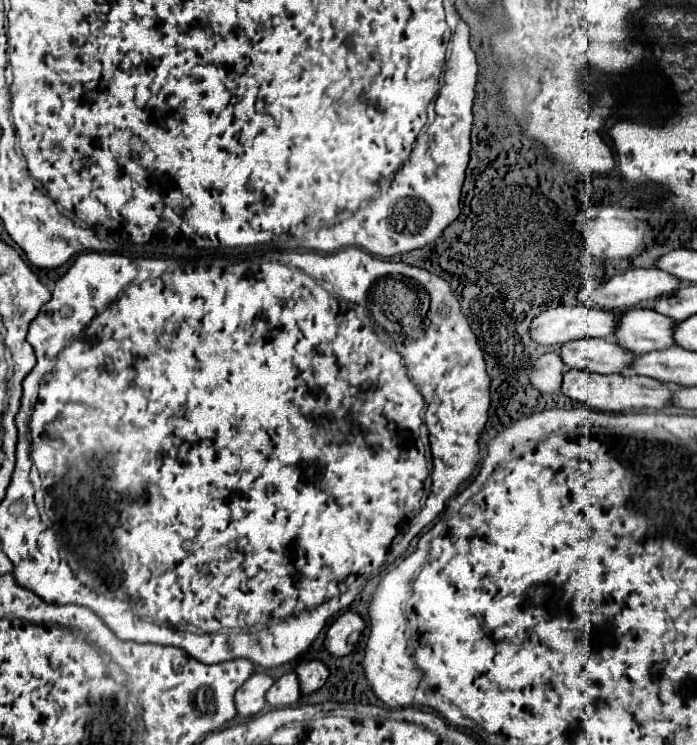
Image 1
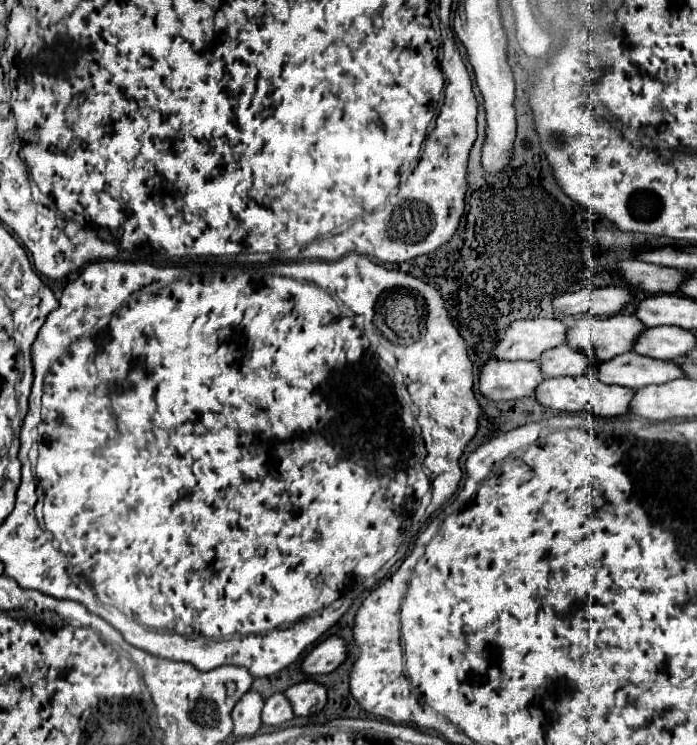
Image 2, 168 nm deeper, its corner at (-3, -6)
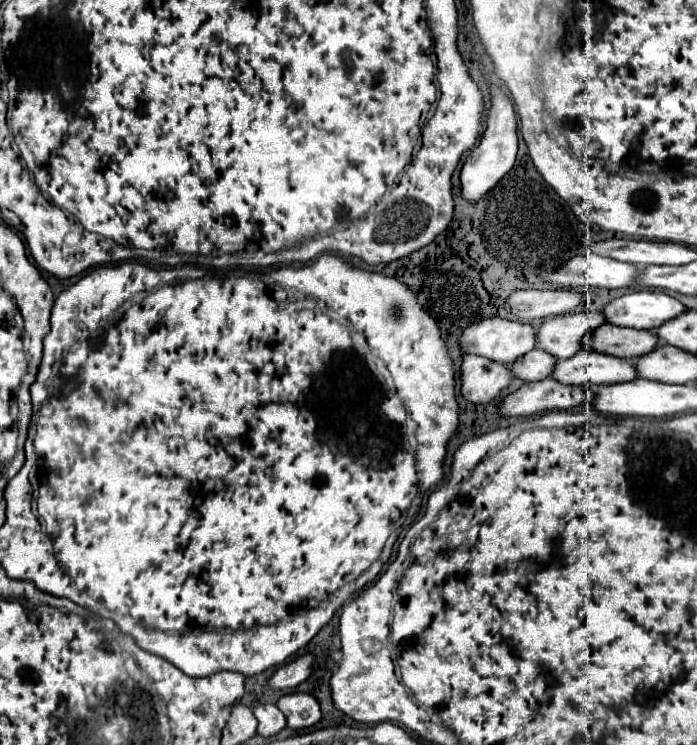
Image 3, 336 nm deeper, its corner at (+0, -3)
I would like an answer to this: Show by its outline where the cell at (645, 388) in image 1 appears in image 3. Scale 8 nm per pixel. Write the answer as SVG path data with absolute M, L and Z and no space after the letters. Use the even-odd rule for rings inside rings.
M552 378L524 384L520 390L508 394L498 406L500 416L532 416L546 410L568 410L584 404L592 394L584 386L558 384Z

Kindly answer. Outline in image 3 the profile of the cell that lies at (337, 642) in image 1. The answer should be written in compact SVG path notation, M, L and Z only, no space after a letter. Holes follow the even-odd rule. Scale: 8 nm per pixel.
M304 654L288 664L282 664L268 680L268 686L272 690L286 690L286 688L294 690L298 684L302 684L312 674L312 666L314 666L314 656Z

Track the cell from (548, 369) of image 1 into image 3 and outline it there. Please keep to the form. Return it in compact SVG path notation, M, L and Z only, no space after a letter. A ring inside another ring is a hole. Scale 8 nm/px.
M472 354L462 356L460 376L462 376L462 386L460 386L462 396L474 404L488 404L514 378L506 364L498 364L488 358Z

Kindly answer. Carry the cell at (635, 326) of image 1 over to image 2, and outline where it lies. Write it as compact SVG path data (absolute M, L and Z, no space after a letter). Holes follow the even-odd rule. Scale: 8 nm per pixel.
M587 315L583 319L579 319L567 333L567 345L573 347L573 349L579 349L599 361L607 361L607 359L613 359L621 353L629 353L633 351L637 339L641 337L641 333L647 331L645 323L641 323L635 315L613 315L613 317L593 317L593 315Z

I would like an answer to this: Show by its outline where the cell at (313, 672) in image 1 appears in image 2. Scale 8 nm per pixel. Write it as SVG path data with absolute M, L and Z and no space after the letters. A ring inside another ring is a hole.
M305 679L285 691L285 697L293 705L295 715L315 715L319 713L327 703L327 689L321 683L315 683L311 679Z

